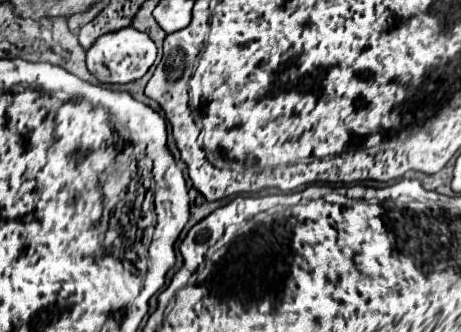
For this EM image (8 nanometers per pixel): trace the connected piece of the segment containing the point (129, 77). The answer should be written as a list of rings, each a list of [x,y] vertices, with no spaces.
[[[126,27],[126,29],[120,29],[116,33],[102,35],[86,51],[88,71],[100,83],[112,83],[112,85],[124,85],[124,83],[138,81],[140,77],[146,75],[146,71],[152,67],[154,61],[156,61],[156,45],[154,45],[154,41],[146,33],[136,31],[134,27]]]

